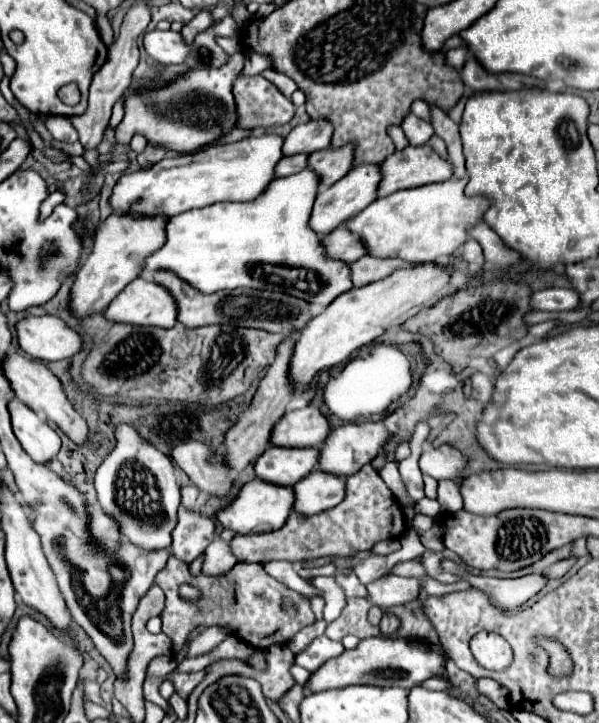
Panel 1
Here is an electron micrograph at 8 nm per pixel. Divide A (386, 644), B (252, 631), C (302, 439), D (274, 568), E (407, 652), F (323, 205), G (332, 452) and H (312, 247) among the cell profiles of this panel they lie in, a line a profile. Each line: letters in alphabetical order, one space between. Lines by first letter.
A E
B
C
D
F
G
H

